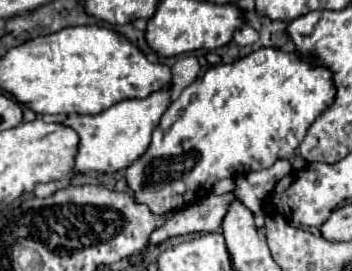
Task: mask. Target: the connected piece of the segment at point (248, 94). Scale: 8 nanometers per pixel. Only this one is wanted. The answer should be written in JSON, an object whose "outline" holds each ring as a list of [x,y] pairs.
{"outline":[[[261,48],[233,64],[213,66],[169,104],[153,132],[147,152],[125,168],[127,186],[131,188],[135,202],[149,206],[153,214],[183,210],[205,198],[205,194],[223,178],[237,178],[253,170],[269,168],[279,158],[293,158],[307,128],[323,108],[331,106],[333,98],[335,86],[331,84],[331,72],[327,72],[327,68],[311,68],[307,60],[293,52]]]}

